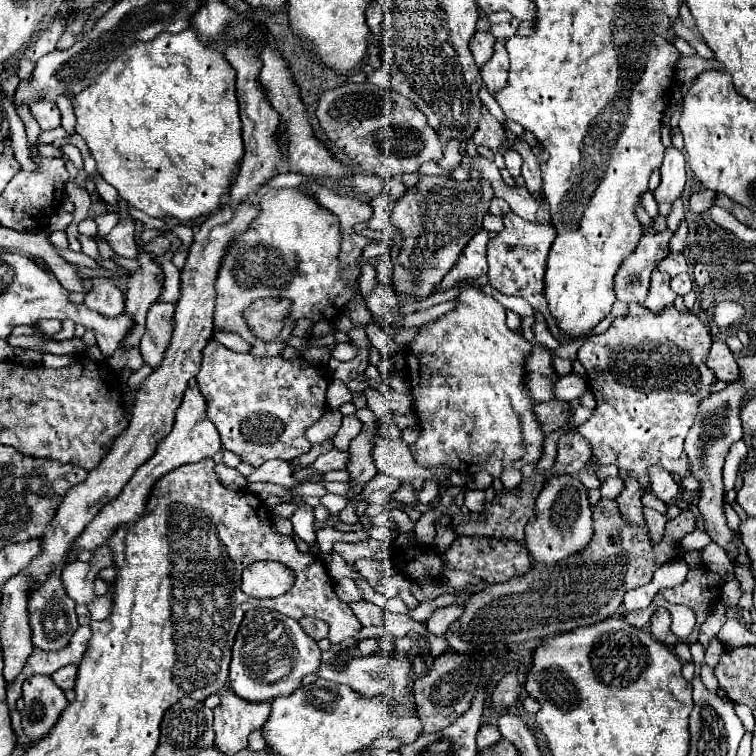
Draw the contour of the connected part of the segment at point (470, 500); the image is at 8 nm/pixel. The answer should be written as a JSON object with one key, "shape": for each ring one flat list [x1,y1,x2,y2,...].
{"shape":[[468,491,464,496,464,506,473,513,480,513,485,503,485,491]]}

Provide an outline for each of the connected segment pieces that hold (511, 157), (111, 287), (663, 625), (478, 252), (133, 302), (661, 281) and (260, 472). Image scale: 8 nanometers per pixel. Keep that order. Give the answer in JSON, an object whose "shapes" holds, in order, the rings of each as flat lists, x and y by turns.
{"shapes":[[[508,151,508,153,504,155,504,159,506,159,506,169,508,169,508,173,510,173,514,179,518,179,518,177,520,177,520,169,522,169,522,157,520,157,516,151]],[[96,277,94,289,86,293,84,305,104,317,116,317,124,311,124,295,122,291,106,277]],[[656,607,650,619,650,633,656,635,656,639,660,643,666,643,668,647,672,647,674,643,678,643,678,637,670,633,670,611,664,607]],[[486,229,476,233,470,239,470,243,466,245,466,249,462,251,456,265,446,273,446,277,442,279,442,283,434,289,433,293,452,289,452,287,456,287,456,283,460,283,464,279,486,275,486,243,488,243,488,239,490,237,488,237]],[[140,249,138,263,140,263,140,271,128,273,126,313,132,317,134,325,120,343,120,347,126,349,126,351,138,349,140,337,144,335,144,329,146,329,144,327,146,325,146,313,162,291,162,285,156,279,156,277,162,277,162,269,152,261,152,255,144,253]],[[660,271,652,273,652,285,650,285,648,297,644,301,644,307,650,309,652,313,660,313,660,309,664,309,668,305,674,305,674,299,678,295,672,293,668,281,670,281,668,273,660,273]],[[270,459,266,461,264,465,256,467,254,473,248,477,248,481,268,481,268,483,278,483,278,485,284,485,284,487,294,487,304,482,322,482,322,475,313,475,306,481,294,481,292,475,290,475,290,465,288,461,282,461,282,459]]]}

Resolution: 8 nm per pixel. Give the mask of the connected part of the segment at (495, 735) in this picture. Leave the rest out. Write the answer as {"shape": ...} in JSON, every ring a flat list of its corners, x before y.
{"shape":[[482,725,478,731,478,749,486,749,490,745,494,745,496,741,500,741,500,731,496,725]]}

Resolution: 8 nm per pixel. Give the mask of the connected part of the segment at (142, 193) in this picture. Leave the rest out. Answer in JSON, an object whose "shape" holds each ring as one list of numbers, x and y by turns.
{"shape":[[186,29,182,33,160,33,156,39,148,43,136,43,130,47,122,57,114,59,110,67,98,77,94,85,90,85,86,91,76,95,76,133,82,135,86,141,92,157,96,159,98,173,104,177,106,183,110,183,120,199,124,199,128,205,148,213,150,217,176,217,182,225,194,225,196,219,216,211,220,207,220,199,230,191,242,155,244,155,244,141,242,141,242,125,240,125,240,113,238,113,238,101,236,101,236,71,230,67,230,63,224,59,224,55,208,43,202,43,198,39,198,33,194,29]]}

